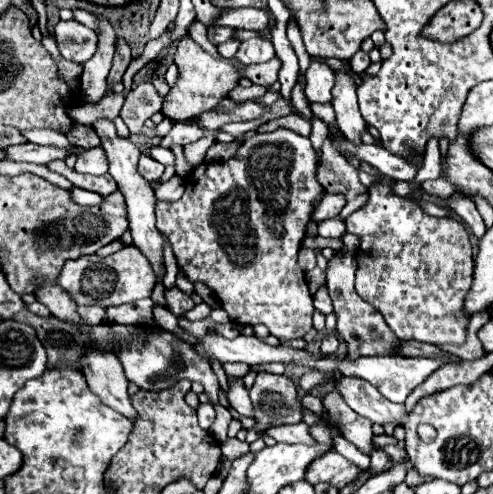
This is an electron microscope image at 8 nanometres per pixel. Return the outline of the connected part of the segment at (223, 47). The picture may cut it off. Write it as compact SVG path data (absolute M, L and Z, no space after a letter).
M229 40L218 45L219 54L223 58L231 59L235 56L238 48L240 47L241 41Z

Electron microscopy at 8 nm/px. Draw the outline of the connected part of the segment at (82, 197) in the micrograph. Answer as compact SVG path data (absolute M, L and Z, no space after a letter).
M70 188L70 196L80 206L96 206L102 202L102 196L96 196L96 192L80 190L80 188Z

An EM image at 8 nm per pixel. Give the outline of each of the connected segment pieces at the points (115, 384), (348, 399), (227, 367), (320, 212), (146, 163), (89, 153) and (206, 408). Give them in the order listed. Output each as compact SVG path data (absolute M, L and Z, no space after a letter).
M94 346L94 348L90 348L90 354L84 354L80 358L80 366L88 380L90 390L106 406L114 408L116 412L124 414L130 420L136 418L136 410L132 410L130 394L126 390L128 380L124 376L120 360L114 354Z
M336 376L334 388L354 412L370 418L374 424L396 422L400 426L408 416L404 404L392 404L390 400L382 400L380 392L376 392L376 388L372 388L372 384L368 384L366 380Z
M226 363L223 364L223 370L228 376L243 378L249 372L250 366L245 363Z
M326 194L320 202L320 206L316 208L314 212L314 220L316 222L322 222L326 218L334 218L340 214L340 210L344 208L346 204L346 198L344 196L338 196L338 194Z
M142 154L142 156L140 156L140 162L138 162L138 174L140 174L142 178L146 178L148 182L156 182L156 180L164 174L164 166L162 166L160 162L152 160L150 156Z
M94 146L84 150L74 166L76 172L82 174L94 174L94 176L102 176L108 172L108 160L106 160L106 152L102 146Z
M208 402L208 404L200 404L198 406L198 422L200 422L200 426L204 428L204 430L208 430L210 426L212 426L212 422L214 422L214 406Z

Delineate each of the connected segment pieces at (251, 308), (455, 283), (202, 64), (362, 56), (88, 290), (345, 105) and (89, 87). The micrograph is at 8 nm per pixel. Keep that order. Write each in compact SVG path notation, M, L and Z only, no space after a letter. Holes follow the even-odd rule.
M278 128L278 130L270 132L270 134L254 134L252 138L248 138L244 142L244 146L240 146L240 150L238 150L238 154L234 158L230 158L226 162L202 162L200 166L196 166L192 170L192 174L188 178L184 178L184 186L186 186L186 192L184 192L184 196L180 200L176 200L176 202L162 202L162 200L158 200L156 202L156 228L166 236L168 244L172 246L172 252L174 252L174 256L178 260L180 272L190 282L206 284L216 294L220 306L228 312L230 320L236 326L266 324L270 334L280 338L280 340L304 338L310 332L310 328L312 328L314 306L312 306L312 294L308 292L308 286L306 286L304 272L296 264L296 258L298 258L298 250L300 250L302 240L304 240L304 232L306 232L306 224L308 224L308 214L312 210L312 200L314 200L314 196L322 194L322 186L316 180L316 154L312 150L310 140L300 136L300 134L296 134L296 132L292 132L292 130L286 130L286 128ZM248 142L256 142L256 146L252 146L250 154L242 154L242 150L246 150Z
M380 180L380 184L370 188L368 204L346 218L346 228L362 240L356 250L356 290L384 316L386 324L400 340L422 340L428 344L462 344L466 340L468 320L456 320L452 312L464 304L464 296L472 284L474 254L468 232L458 220L428 216L418 204L392 194L390 180Z
M184 36L180 40L180 44L176 48L174 62L178 64L178 80L174 82L174 86L166 94L164 106L162 106L162 114L166 118L170 118L172 122L188 120L188 118L194 118L194 116L214 108L218 104L218 100L224 98L240 82L240 78L250 78L254 84L260 84L260 86L272 86L278 80L278 72L282 66L280 58L274 56L272 60L268 60L264 64L250 64L244 68L236 68L226 60L212 58L190 36Z
M356 52L352 58L350 58L350 66L352 66L352 70L356 72L356 74L362 74L368 66L370 66L370 58L368 58L368 54L366 52Z
M128 246L106 258L92 254L92 256L82 256L80 260L70 260L62 268L58 282L66 292L72 294L72 298L80 306L98 304L102 308L120 306L140 298L150 298L154 290L152 268L148 268L148 260L144 260L144 254L136 246Z
M336 70L336 84L332 88L332 108L336 112L336 122L342 134L356 146L360 146L360 132L366 128L366 122L360 114L356 100L356 80L350 72Z
M98 18L98 24L102 28L102 32L98 34L98 50L92 56L92 60L84 64L84 72L80 78L80 96L88 104L100 102L106 94L106 88L108 88L106 78L110 72L110 64L114 56L114 42L116 42L116 34L110 22L104 18Z

